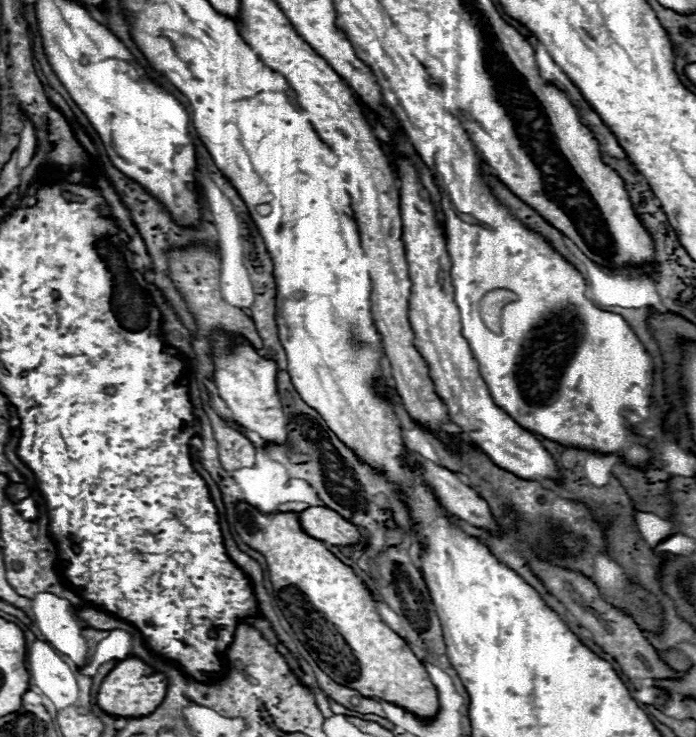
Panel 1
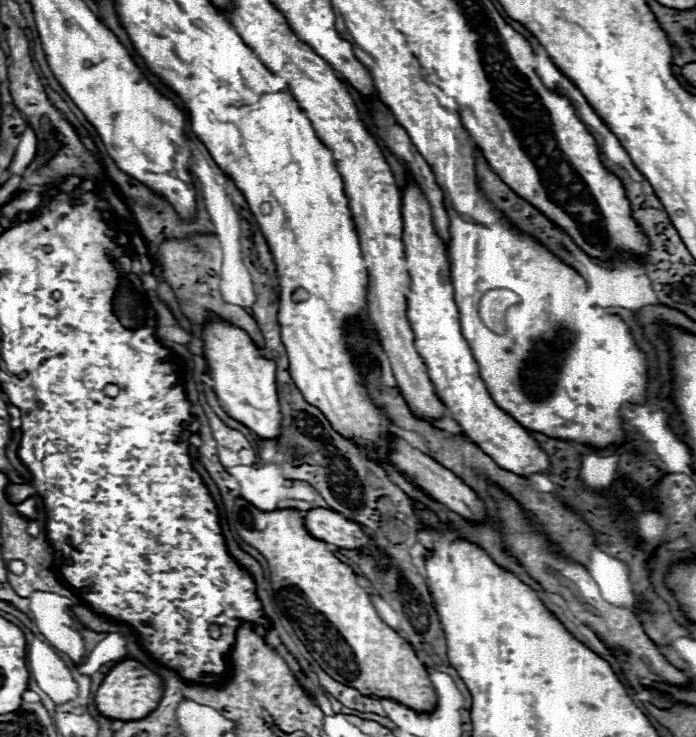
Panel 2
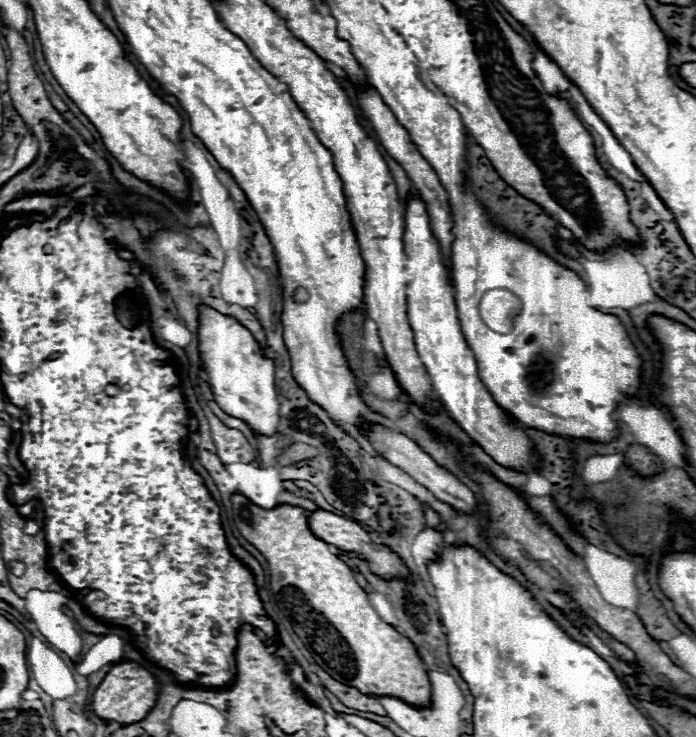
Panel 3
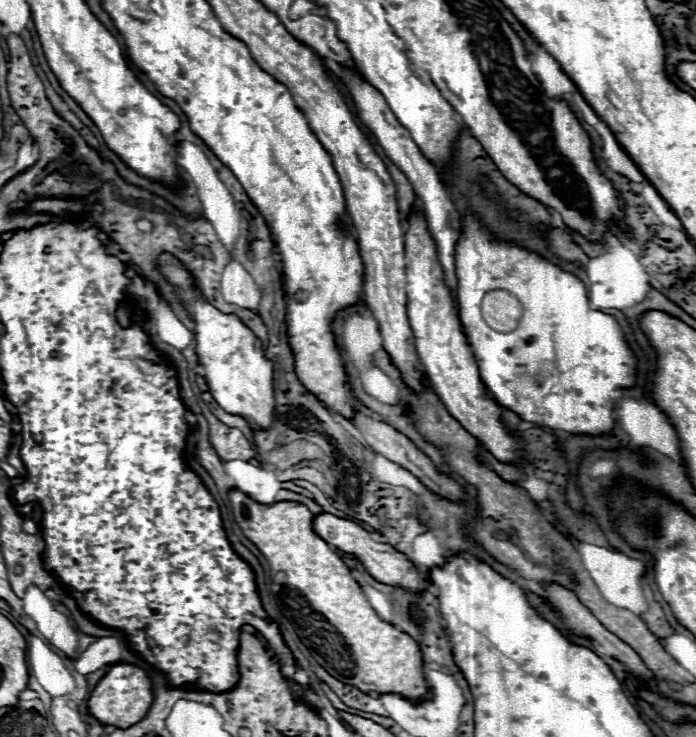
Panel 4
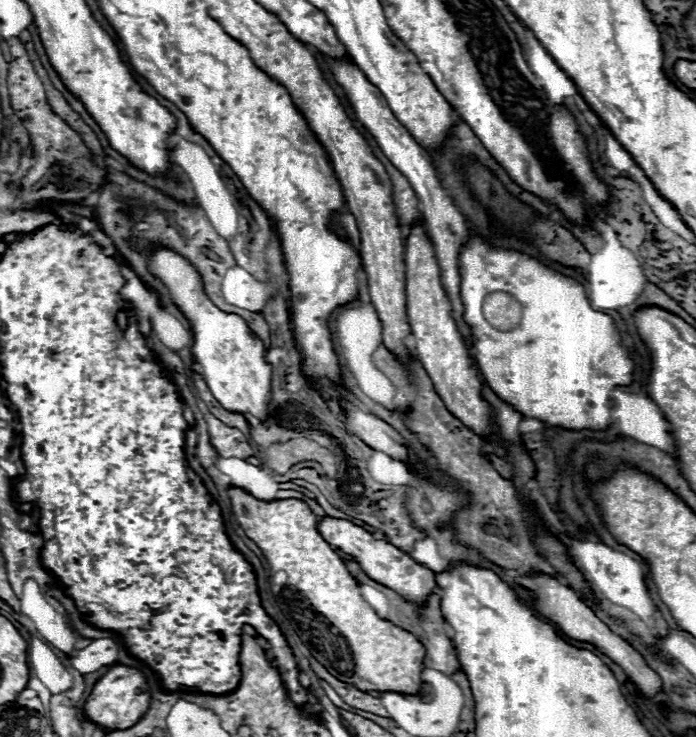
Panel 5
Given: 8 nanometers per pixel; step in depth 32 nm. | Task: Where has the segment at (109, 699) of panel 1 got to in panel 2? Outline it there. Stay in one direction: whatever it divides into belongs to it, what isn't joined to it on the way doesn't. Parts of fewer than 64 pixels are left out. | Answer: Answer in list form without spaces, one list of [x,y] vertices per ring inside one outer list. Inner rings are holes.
[[[122,660],[118,662],[102,680],[94,704],[100,714],[114,718],[114,720],[140,720],[148,716],[158,702],[162,700],[164,694],[164,682],[162,676],[154,674],[148,666],[144,666],[138,660]]]

